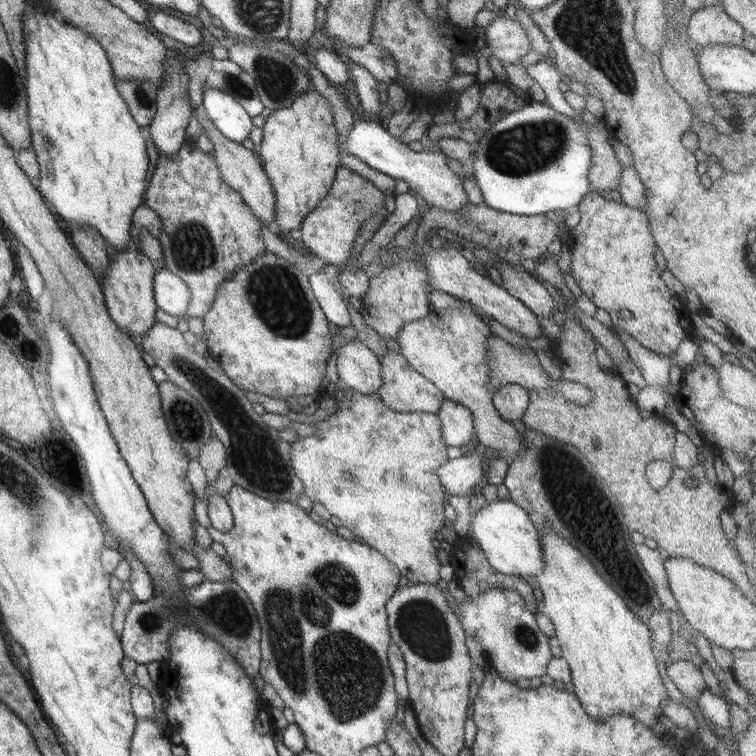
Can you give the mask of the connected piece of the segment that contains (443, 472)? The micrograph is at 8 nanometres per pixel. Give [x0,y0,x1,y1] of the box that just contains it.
[437,448,487,496]

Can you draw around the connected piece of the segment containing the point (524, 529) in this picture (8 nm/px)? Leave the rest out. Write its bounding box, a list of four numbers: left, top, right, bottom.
[467,499,543,579]

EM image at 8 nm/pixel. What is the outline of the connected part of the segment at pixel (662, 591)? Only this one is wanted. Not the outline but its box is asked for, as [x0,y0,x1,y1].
[635,544,678,613]

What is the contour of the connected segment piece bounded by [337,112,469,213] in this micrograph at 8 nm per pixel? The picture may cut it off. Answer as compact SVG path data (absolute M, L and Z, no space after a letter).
M358 112L347 135L337 136L337 146L344 154L353 154L369 168L387 174L393 179L403 180L408 184L410 192L417 192L431 207L445 211L461 213L463 207L469 204L460 178L445 164L445 154L437 149L424 149L414 152L405 143L393 138L377 122L370 121Z

